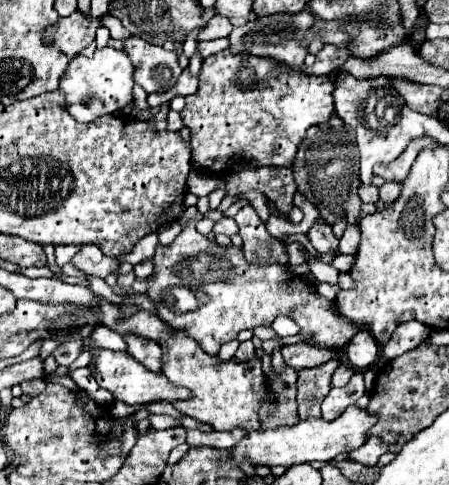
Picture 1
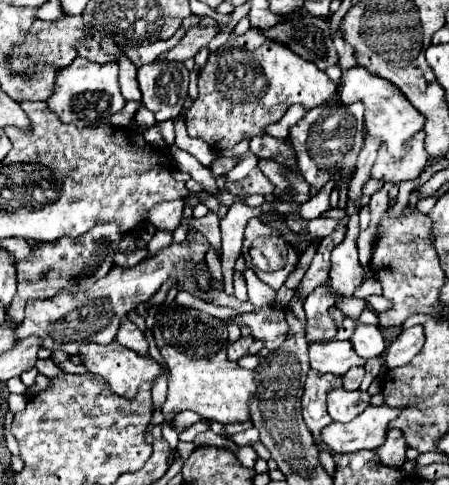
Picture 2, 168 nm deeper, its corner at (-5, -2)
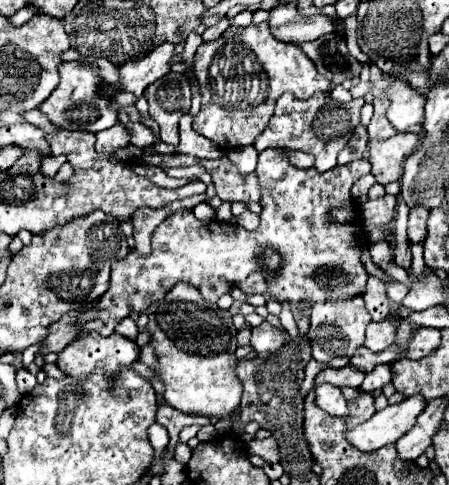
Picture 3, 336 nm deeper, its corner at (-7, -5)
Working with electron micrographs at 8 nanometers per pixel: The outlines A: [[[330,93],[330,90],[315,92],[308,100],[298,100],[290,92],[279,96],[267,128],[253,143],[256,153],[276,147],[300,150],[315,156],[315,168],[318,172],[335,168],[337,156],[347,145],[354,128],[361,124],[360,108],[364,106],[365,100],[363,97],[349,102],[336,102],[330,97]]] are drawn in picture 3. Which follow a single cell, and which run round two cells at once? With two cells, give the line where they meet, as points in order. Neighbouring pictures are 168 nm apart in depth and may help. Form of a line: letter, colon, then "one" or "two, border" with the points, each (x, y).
A: one

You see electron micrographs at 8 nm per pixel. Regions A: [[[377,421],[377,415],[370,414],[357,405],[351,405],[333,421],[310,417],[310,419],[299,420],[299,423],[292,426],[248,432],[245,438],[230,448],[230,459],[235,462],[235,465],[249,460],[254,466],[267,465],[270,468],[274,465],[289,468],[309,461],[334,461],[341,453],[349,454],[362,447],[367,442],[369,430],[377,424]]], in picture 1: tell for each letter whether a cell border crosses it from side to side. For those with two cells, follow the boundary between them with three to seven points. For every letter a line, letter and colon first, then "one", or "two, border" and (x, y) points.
A: one

